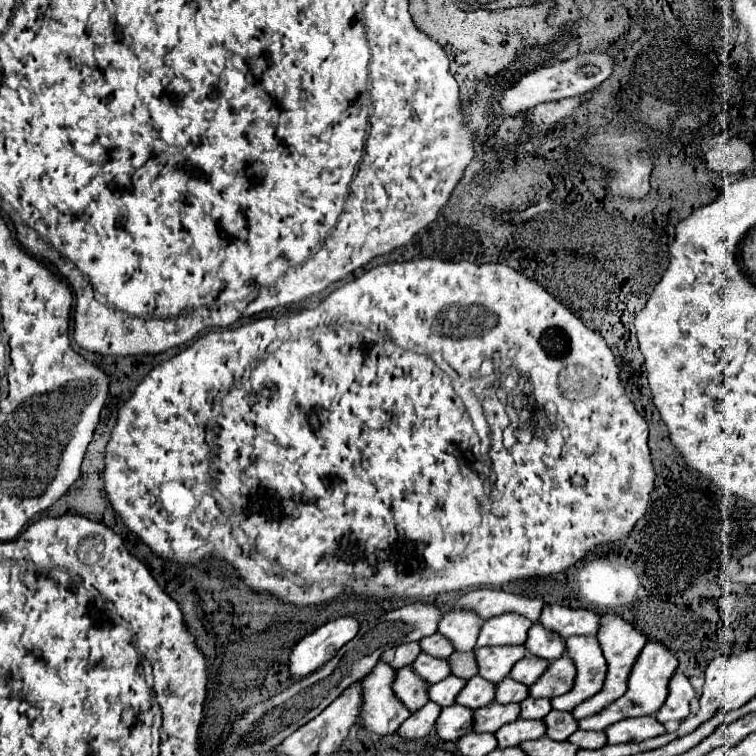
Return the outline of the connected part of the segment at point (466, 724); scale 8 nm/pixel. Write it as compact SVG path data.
M453 704L441 710L441 716L437 718L437 734L443 740L457 742L459 736L465 736L469 732L473 732L473 710L471 708Z

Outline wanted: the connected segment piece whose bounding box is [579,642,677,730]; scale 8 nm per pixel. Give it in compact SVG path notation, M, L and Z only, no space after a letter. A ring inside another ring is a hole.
M647 642L645 648L641 650L633 670L631 670L631 676L629 676L629 688L627 692L615 700L611 704L611 708L607 706L603 712L599 712L597 716L591 716L591 718L583 718L579 720L579 726L583 730L605 730L607 726L619 722L619 720L625 720L625 718L633 718L633 716L647 716L647 714L655 714L655 710L659 710L667 698L667 686L669 686L669 680L671 676L675 674L677 670L677 658L659 642Z

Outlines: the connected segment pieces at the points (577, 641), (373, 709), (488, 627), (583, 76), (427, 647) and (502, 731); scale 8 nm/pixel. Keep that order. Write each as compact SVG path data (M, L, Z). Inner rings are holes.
M569 636L565 640L567 654L575 660L577 678L575 686L563 694L551 700L555 710L567 710L571 712L577 708L583 700L595 696L603 688L603 680L607 676L607 664L599 648L599 640L595 636Z
M379 662L363 680L361 724L363 730L369 730L377 736L395 732L411 716L411 712L399 704L395 692L391 692L391 680L395 680L395 672L397 670L393 670L389 664Z
M501 614L489 618L479 632L477 648L523 644L527 640L527 632L531 626L533 622L523 618L521 614Z
M593 50L593 52L583 52L583 54L577 54L573 58L555 62L551 66L539 68L535 72L529 72L513 88L505 90L503 100L501 100L503 114L513 116L517 112L527 112L529 108L533 108L541 102L559 100L559 98L567 98L567 96L577 96L581 92L589 92L589 90L593 90L595 86L599 86L603 80L607 80L611 76L613 66L615 66L615 62L607 52Z
M439 632L423 638L419 644L427 654L437 656L437 658L447 658L451 656L451 652L455 652L455 648L451 648L451 640L447 640L445 636L439 636Z
M515 720L503 728L499 728L495 732L499 748L509 748L509 746L519 746L525 740L537 740L541 736L545 736L547 726L543 724L543 720Z

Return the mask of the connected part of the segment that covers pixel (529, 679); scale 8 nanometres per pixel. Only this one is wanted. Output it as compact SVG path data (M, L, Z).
M525 656L523 660L519 660L515 666L513 666L513 670L509 672L509 676L513 678L513 680L519 680L519 682L523 682L523 684L527 684L527 686L531 686L531 684L535 684L537 680L539 680L539 676L545 672L549 668L549 662L547 660L539 660L537 656Z

